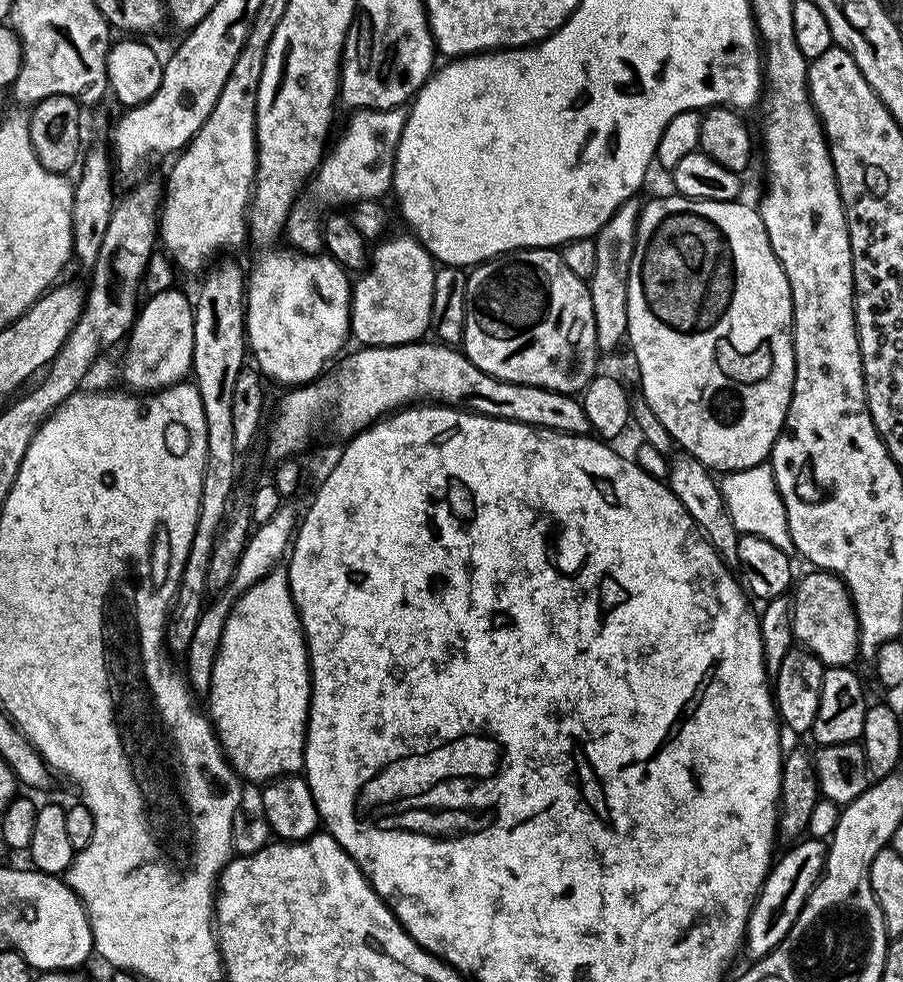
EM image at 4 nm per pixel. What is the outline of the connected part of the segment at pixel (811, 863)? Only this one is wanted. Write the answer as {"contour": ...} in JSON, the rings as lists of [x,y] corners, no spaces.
{"contour":[[[804,838],[789,848],[792,849],[786,851],[781,859],[779,857],[769,869],[748,915],[744,952],[750,956],[749,959],[757,960],[764,957],[772,952],[774,946],[782,942],[824,870],[827,843],[823,839]]]}

